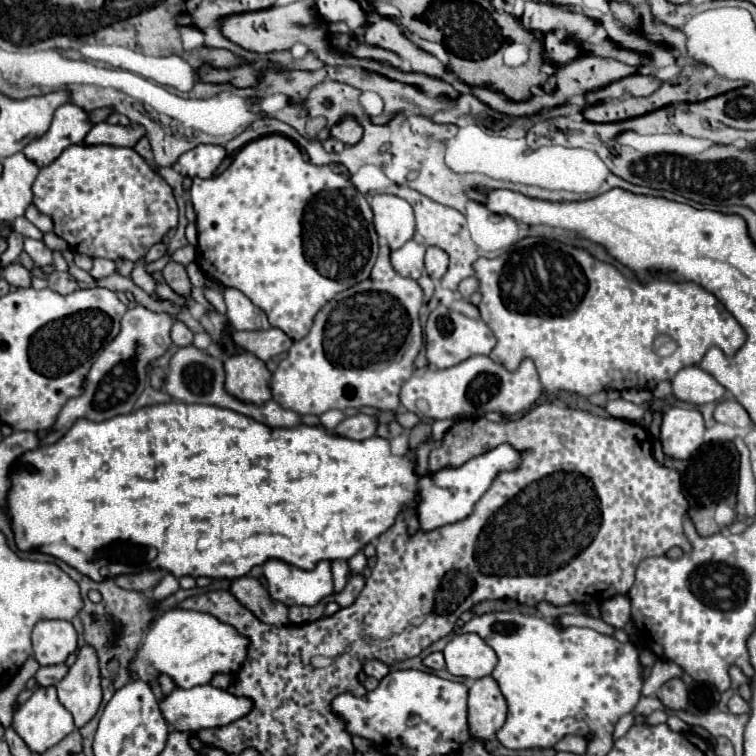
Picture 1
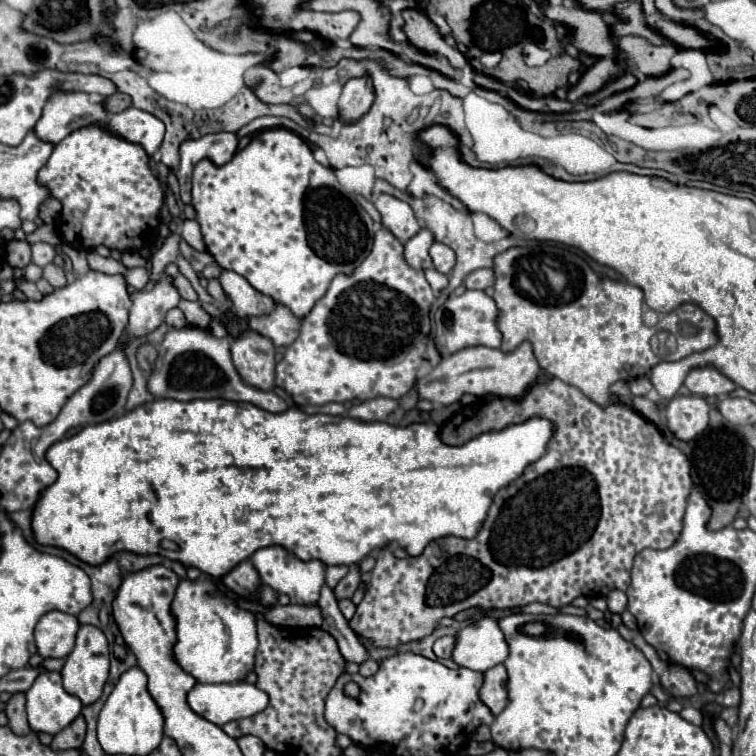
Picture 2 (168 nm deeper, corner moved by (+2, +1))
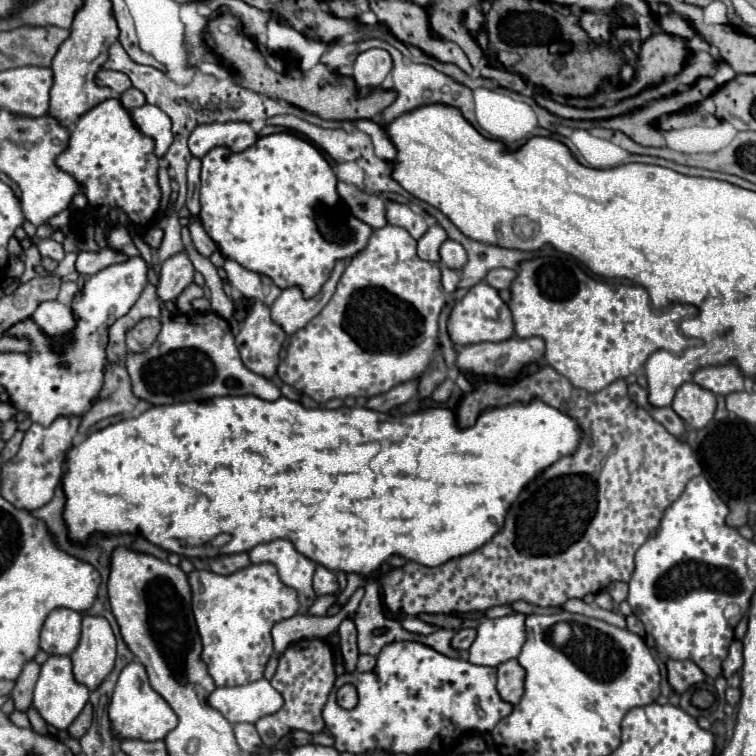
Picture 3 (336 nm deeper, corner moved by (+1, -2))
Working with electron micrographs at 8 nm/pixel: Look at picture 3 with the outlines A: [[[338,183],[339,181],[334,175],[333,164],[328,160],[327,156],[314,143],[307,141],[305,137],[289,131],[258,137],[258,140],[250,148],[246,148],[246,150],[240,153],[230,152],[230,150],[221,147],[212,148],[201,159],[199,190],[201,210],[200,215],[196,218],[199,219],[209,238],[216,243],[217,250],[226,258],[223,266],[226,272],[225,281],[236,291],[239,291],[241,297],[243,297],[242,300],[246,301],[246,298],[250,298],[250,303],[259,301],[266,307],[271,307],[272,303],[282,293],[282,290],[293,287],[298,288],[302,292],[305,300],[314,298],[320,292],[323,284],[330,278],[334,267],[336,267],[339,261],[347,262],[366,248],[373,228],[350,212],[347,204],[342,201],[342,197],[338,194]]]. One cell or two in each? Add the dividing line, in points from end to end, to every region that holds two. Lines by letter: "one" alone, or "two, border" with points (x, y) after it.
A: two, border (226, 259), (234, 259), (243, 267), (266, 275), (282, 289)

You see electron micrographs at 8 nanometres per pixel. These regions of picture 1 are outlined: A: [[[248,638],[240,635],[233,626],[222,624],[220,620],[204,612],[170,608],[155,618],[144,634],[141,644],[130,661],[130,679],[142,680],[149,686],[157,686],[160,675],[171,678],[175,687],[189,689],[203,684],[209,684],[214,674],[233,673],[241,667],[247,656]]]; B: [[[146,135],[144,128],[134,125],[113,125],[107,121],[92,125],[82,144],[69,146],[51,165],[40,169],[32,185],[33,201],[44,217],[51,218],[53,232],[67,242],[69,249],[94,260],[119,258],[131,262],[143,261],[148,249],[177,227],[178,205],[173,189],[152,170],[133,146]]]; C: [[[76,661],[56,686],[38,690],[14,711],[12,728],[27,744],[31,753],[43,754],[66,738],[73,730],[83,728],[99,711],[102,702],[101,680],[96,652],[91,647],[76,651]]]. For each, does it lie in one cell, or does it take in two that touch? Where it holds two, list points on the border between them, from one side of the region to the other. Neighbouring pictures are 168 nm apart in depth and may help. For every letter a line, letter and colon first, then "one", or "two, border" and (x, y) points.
A: one
B: two, border (81, 144), (108, 144), (132, 147)
C: two, border (54, 686), (58, 701), (69, 712), (76, 728)

